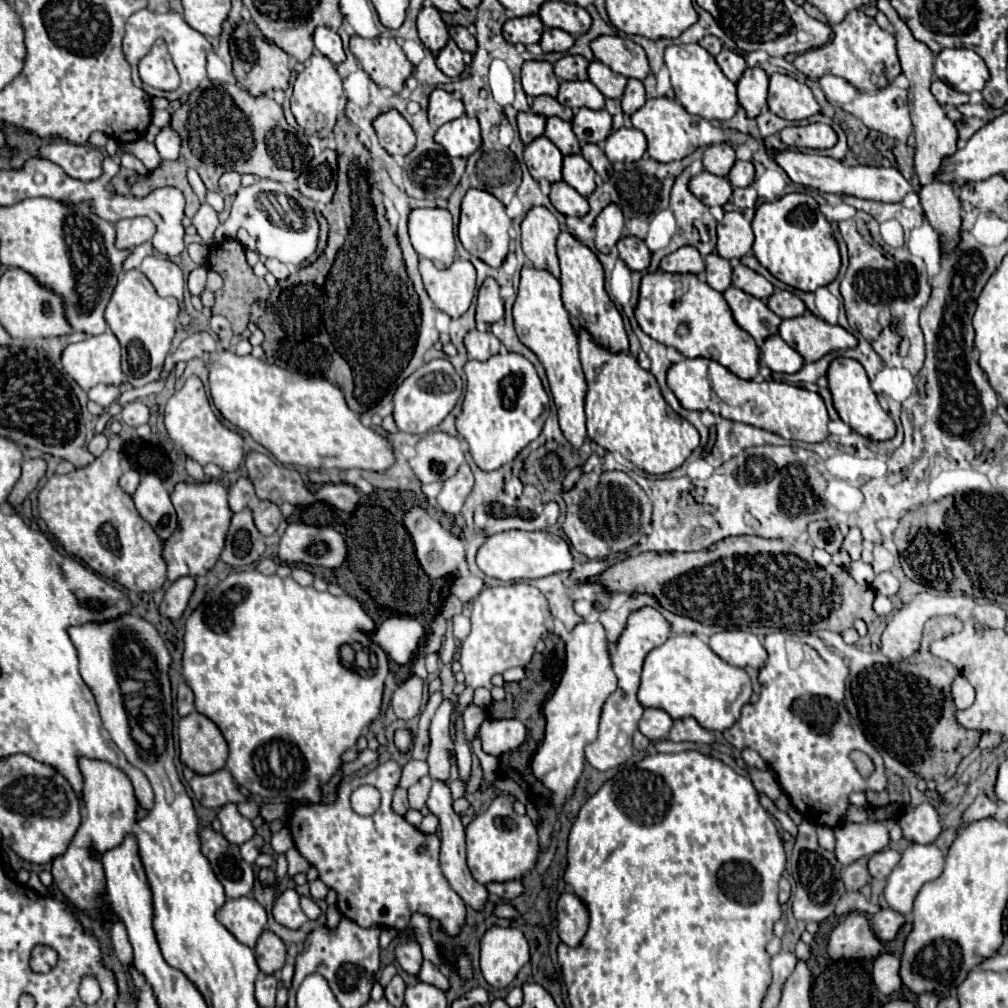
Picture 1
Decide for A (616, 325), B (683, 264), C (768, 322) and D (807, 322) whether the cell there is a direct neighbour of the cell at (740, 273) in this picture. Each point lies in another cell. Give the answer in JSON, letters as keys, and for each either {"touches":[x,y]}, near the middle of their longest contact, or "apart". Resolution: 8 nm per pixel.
{"A":"apart","B":"apart","C":{"touches":[747,292]},"D":"apart"}

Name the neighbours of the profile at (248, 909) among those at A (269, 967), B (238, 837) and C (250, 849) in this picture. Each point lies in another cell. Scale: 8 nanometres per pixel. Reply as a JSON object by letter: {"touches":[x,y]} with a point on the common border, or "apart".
{"A":{"touches":[259,937]},"B":"apart","C":"apart"}

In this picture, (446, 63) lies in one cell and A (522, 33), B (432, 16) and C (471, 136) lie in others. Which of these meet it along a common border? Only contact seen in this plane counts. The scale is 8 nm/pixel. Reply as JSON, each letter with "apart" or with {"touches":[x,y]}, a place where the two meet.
{"A":"apart","B":{"touches":[442,47]},"C":"apart"}

